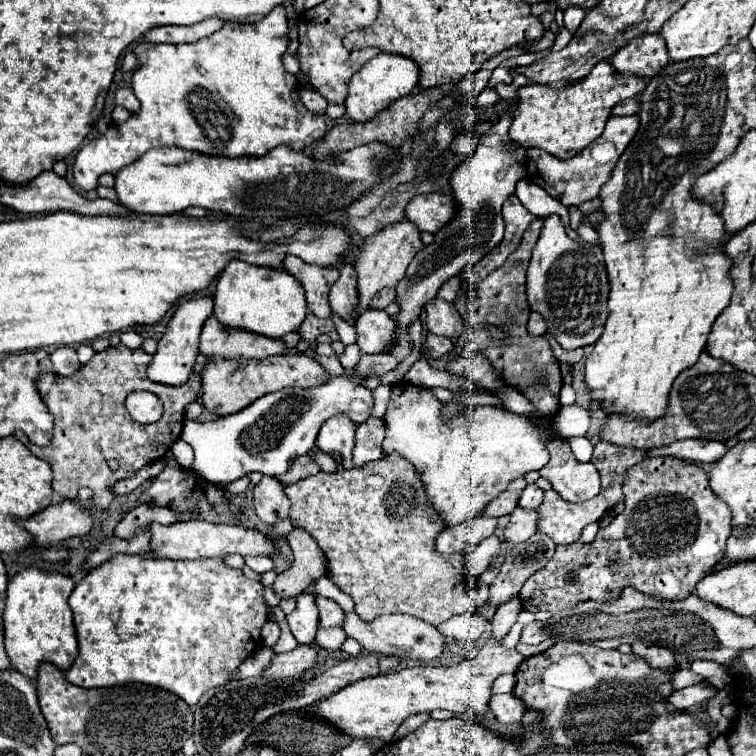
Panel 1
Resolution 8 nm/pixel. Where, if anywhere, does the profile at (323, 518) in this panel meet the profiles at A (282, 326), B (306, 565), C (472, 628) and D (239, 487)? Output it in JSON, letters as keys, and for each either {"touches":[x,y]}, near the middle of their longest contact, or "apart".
{"A":"apart","B":{"touches":[316,543]},"C":{"touches":[455,615]},"D":"apart"}

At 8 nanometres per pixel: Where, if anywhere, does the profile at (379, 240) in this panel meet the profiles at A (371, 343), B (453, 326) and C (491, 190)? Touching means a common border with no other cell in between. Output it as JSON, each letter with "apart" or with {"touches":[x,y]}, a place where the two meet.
{"A":{"touches":[360,313]},"B":"apart","C":{"touches":[407,265]}}

